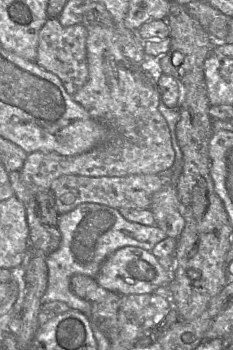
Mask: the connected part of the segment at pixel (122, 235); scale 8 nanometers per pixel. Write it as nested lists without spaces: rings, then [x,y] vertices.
[[[82,203],[74,210],[59,215],[61,232],[59,247],[46,257],[48,285],[43,302],[62,301],[70,308],[81,311],[90,319],[91,304],[77,296],[70,281],[76,274],[95,278],[104,261],[116,250],[126,246],[141,247],[151,251],[157,243],[168,236],[158,226],[147,226],[125,219],[118,209],[98,203]]]

